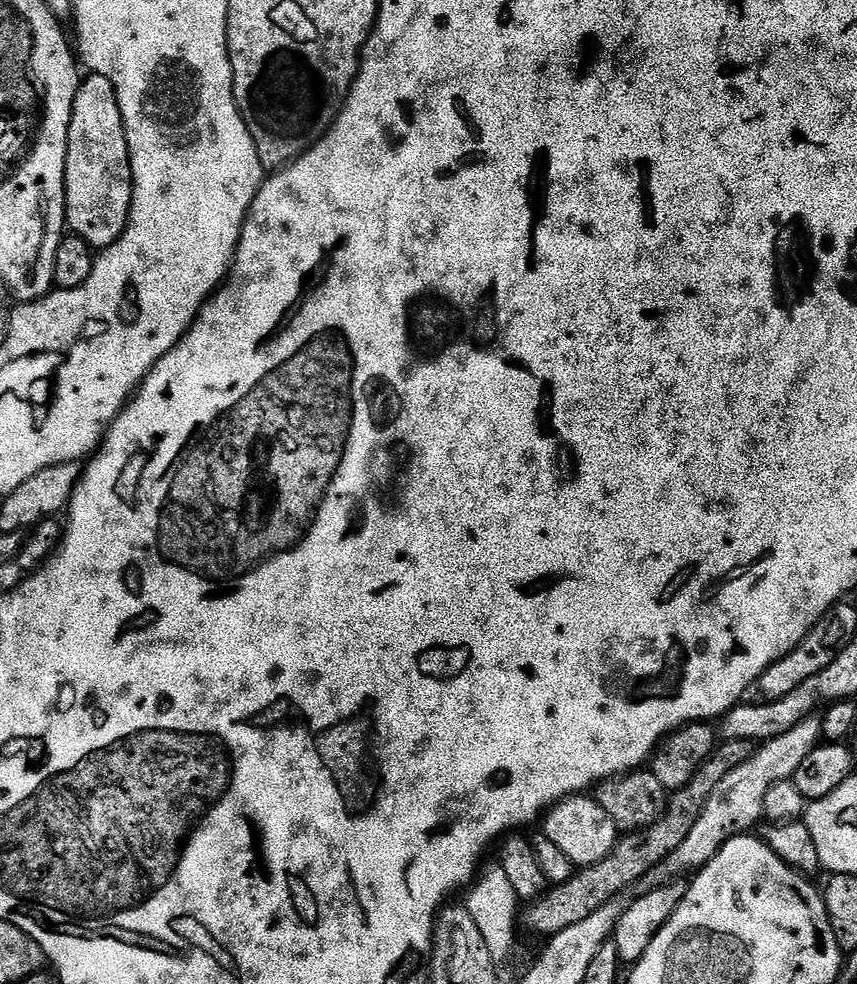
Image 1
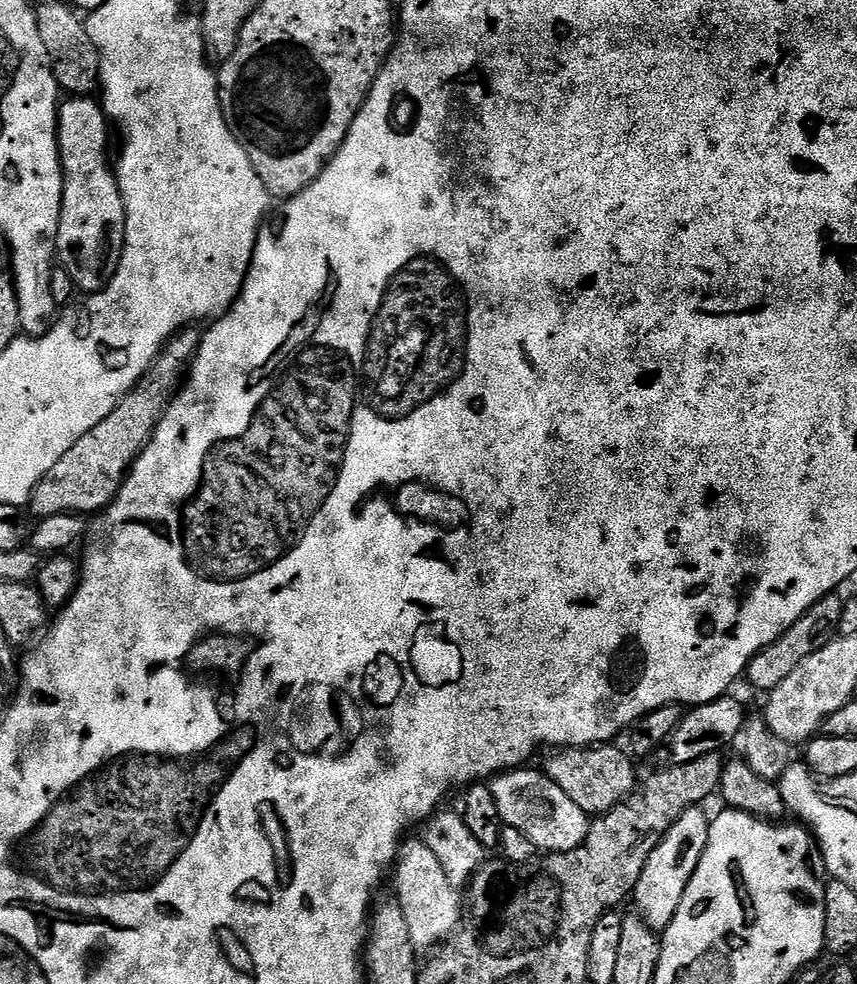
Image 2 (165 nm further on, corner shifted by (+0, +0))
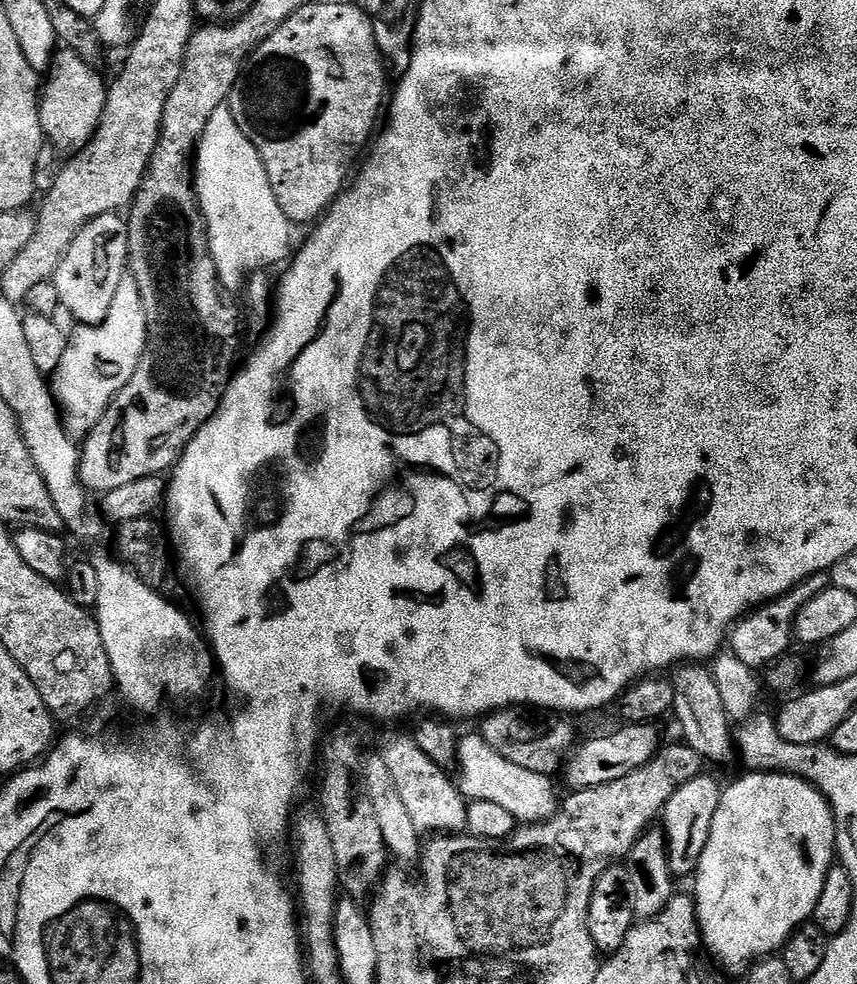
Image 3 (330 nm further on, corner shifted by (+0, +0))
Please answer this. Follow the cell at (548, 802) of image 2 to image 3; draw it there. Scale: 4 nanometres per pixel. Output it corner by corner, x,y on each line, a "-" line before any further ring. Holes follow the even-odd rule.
478,734
461,735
458,743
458,787
463,797
469,801
494,802
524,824
539,824
541,820
549,820
555,814
558,796
556,800
553,781
549,777
534,774
534,770
525,770
523,766
514,766
514,762
506,762
506,758
502,758
502,754
495,752

